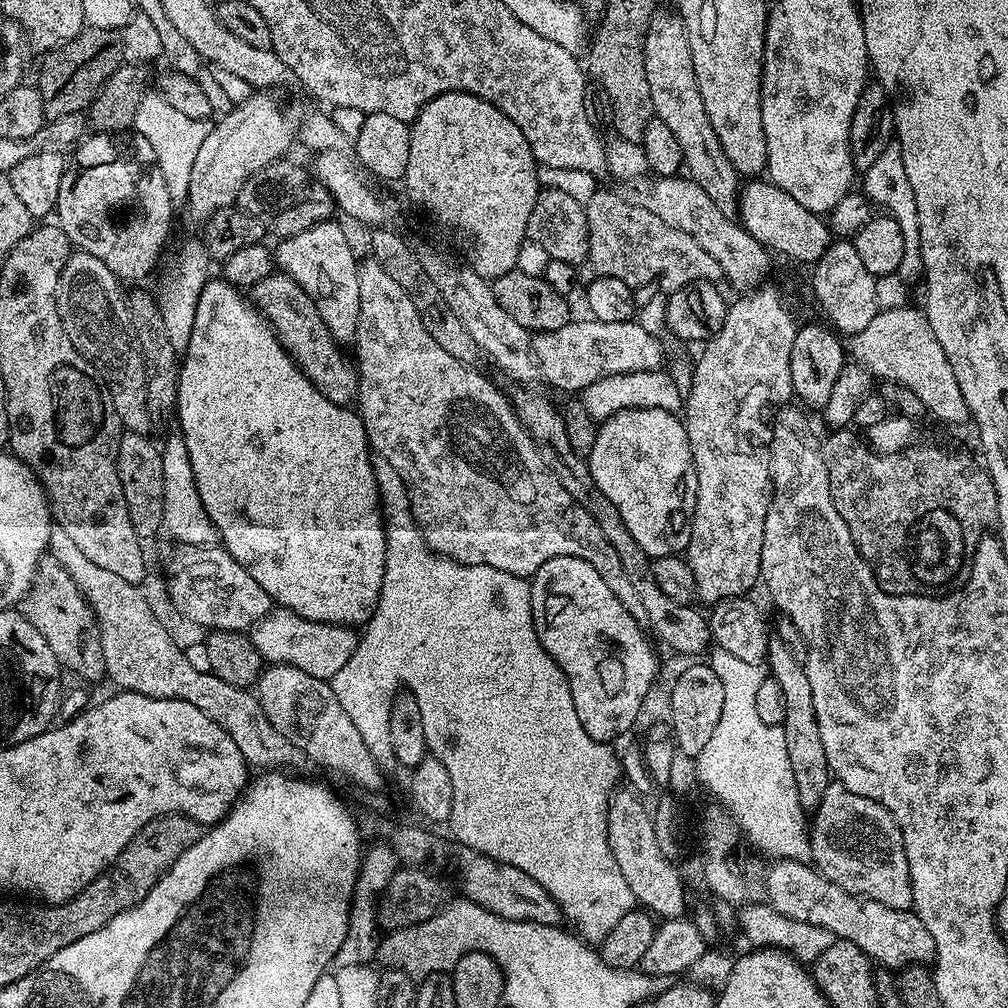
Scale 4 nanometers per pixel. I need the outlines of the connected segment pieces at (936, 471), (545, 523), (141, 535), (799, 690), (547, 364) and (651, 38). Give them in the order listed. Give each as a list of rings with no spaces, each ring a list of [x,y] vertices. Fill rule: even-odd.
[[[832,430],[827,434],[829,435],[828,437],[823,437],[822,447],[826,470],[830,478],[830,498],[838,510],[838,514],[842,514],[842,522],[846,522],[846,526],[850,530],[850,538],[856,544],[857,550],[860,551],[861,561],[867,567],[868,564],[872,567],[870,576],[874,583],[890,596],[936,594],[941,590],[947,589],[949,586],[955,585],[967,573],[972,562],[972,555],[976,553],[976,547],[981,536],[985,535],[986,530],[991,529],[988,527],[991,524],[993,527],[998,520],[996,515],[996,491],[992,485],[992,479],[988,477],[987,471],[979,463],[976,465],[970,457],[963,456],[960,452],[947,452],[944,448],[920,448],[921,446],[913,446],[902,449],[898,453],[881,455],[879,452],[872,451],[859,435],[856,437],[855,434],[857,435],[857,433],[855,431]]]
[[[371,258],[365,260],[366,262],[363,261],[358,270],[358,330],[354,341],[354,349],[356,348],[354,363],[356,374],[360,378],[358,415],[368,435],[371,451],[375,455],[386,458],[386,462],[390,462],[390,466],[394,466],[394,470],[398,470],[398,474],[406,486],[406,494],[410,498],[414,522],[429,548],[436,555],[446,556],[460,564],[494,566],[498,570],[506,570],[510,574],[525,578],[531,578],[538,570],[538,566],[542,566],[542,562],[550,562],[550,558],[577,556],[590,562],[590,566],[594,566],[594,570],[598,570],[598,574],[602,574],[602,582],[606,582],[606,586],[610,586],[614,598],[618,598],[618,602],[622,602],[622,606],[626,606],[626,610],[630,610],[630,614],[635,620],[646,621],[646,609],[642,607],[642,602],[639,600],[634,586],[630,586],[630,582],[626,579],[626,573],[622,570],[622,562],[618,558],[618,553],[614,551],[614,546],[610,546],[610,542],[606,542],[606,534],[602,534],[602,530],[598,530],[598,522],[594,522],[594,518],[590,518],[590,514],[586,514],[586,510],[582,510],[582,506],[573,502],[570,494],[566,494],[562,482],[558,482],[558,478],[554,478],[554,474],[546,466],[546,462],[542,462],[532,437],[520,424],[509,397],[505,393],[503,396],[482,373],[475,372],[477,370],[475,367],[458,362],[458,358],[446,354],[446,350],[442,350],[442,346],[438,346],[438,342],[434,342],[434,338],[430,338],[419,310],[406,294],[406,290],[402,290],[402,286],[398,286],[398,282],[394,282],[394,278],[390,278],[390,274],[386,274],[386,270],[382,270],[382,266],[376,260]]]
[[[125,431],[118,442],[116,469],[118,482],[122,482],[122,495],[126,498],[126,510],[130,510],[130,523],[134,525],[134,534],[141,542],[149,542],[156,535],[160,536],[163,526],[163,499],[165,497],[165,480],[162,479],[162,451],[154,441],[142,432]]]
[[[769,639],[766,645],[766,667],[774,682],[782,690],[782,699],[786,701],[786,718],[783,722],[786,734],[786,754],[790,758],[790,770],[794,770],[794,787],[798,789],[798,802],[805,813],[815,812],[826,786],[833,783],[834,777],[828,770],[826,750],[822,746],[822,734],[818,730],[818,714],[814,714],[814,693],[810,690],[810,678],[803,663],[782,646],[778,639]]]
[[[573,318],[557,332],[535,333],[532,353],[535,354],[536,364],[540,367],[540,376],[548,379],[558,391],[568,392],[564,394],[580,394],[586,386],[607,376],[631,372],[654,372],[665,367],[664,348],[660,345],[661,337],[655,332],[645,330],[635,319],[626,322],[602,322],[595,318],[587,319]]]
[[[658,10],[648,20],[644,35],[644,57],[646,58],[646,82],[650,85],[650,102],[654,102],[655,119],[666,122],[666,126],[682,149],[687,175],[706,190],[710,202],[722,210],[722,214],[735,217],[742,187],[742,177],[734,170],[714,126],[710,126],[710,114],[706,114],[706,102],[702,102],[702,90],[698,90],[698,78],[694,74],[694,58],[690,54],[688,31],[679,11]]]

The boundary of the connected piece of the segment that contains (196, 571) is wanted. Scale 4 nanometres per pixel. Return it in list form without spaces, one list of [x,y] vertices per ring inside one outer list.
[[[209,544],[207,546],[179,545],[171,558],[168,568],[171,576],[168,580],[168,596],[175,610],[186,620],[204,627],[204,630],[244,632],[251,630],[259,624],[262,618],[266,618],[274,605],[270,594],[246,574],[234,557],[222,546]]]

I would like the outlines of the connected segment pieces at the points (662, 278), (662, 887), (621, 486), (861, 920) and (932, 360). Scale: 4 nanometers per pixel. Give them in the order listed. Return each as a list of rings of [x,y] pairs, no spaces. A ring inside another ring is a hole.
[[[597,190],[586,205],[590,226],[590,250],[587,263],[592,264],[596,276],[618,278],[633,290],[641,290],[656,280],[655,287],[665,293],[686,286],[695,280],[721,279],[718,262],[702,250],[702,246],[690,234],[666,226],[658,214],[650,214],[643,203],[631,204],[612,192]]]
[[[617,790],[608,801],[608,841],[610,850],[630,885],[637,905],[660,918],[683,917],[688,904],[684,880],[673,861],[662,852],[655,833],[655,822],[639,795],[631,790]],[[657,912],[657,913],[656,913]],[[660,915],[660,916],[659,916]]]
[[[627,408],[607,417],[598,427],[598,438],[594,438],[594,450],[586,457],[594,482],[622,514],[634,542],[650,558],[674,556],[683,553],[692,533],[692,511],[696,508],[696,467],[690,450],[690,438],[684,429],[684,421],[675,412],[661,408]]]
[[[772,860],[769,865],[760,884],[763,899],[786,918],[806,922],[808,926],[822,926],[829,937],[854,942],[869,960],[888,970],[935,961],[934,938],[930,938],[930,930],[926,930],[915,911],[882,906],[882,902],[850,894],[827,880],[811,863],[802,860]]]
[[[919,307],[885,308],[870,318],[866,330],[855,332],[847,341],[846,348],[851,359],[861,364],[867,372],[881,381],[902,382],[902,386],[914,390],[922,398],[924,411],[930,417],[937,416],[948,424],[960,424],[969,419],[966,398],[958,390],[958,378],[950,370],[950,358],[942,350],[942,342],[934,335],[927,315]]]

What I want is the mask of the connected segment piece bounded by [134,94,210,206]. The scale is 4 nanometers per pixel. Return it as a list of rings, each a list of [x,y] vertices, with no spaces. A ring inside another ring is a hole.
[[[160,94],[144,96],[142,106],[138,106],[135,135],[146,138],[150,146],[154,146],[156,165],[162,170],[162,178],[166,178],[166,190],[170,190],[173,205],[180,206],[187,201],[192,163],[194,158],[198,158],[198,149],[201,148],[202,142],[206,142],[209,127],[208,120],[186,118]]]

